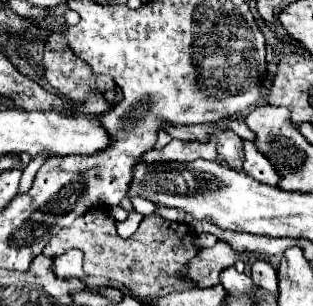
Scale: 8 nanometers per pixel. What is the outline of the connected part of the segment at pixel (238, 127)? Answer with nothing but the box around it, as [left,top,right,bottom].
[218,120,254,140]

